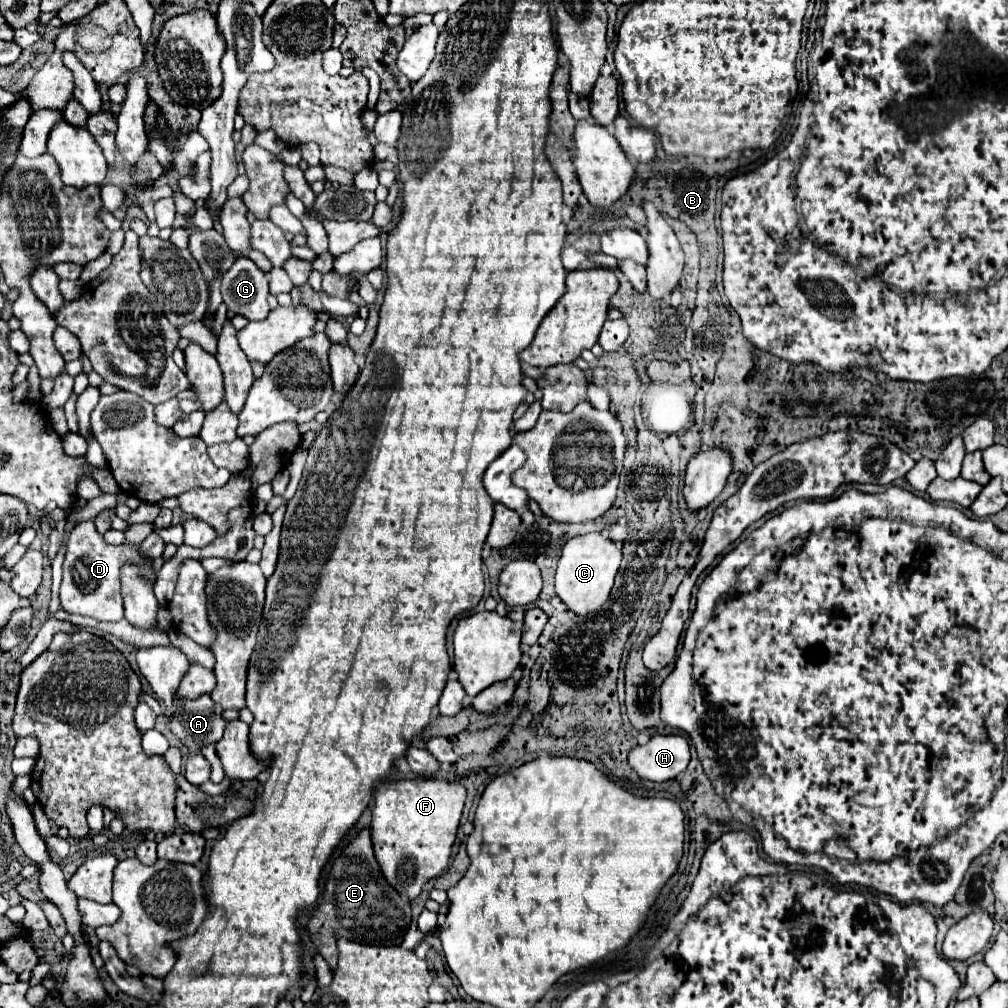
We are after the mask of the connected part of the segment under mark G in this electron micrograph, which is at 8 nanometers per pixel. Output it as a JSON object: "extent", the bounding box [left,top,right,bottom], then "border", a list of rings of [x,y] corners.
{"extent":[222,257,268,321],"border":[[[240,257],[222,279],[222,297],[226,307],[246,317],[262,321],[268,315],[268,277],[248,257]]]}

